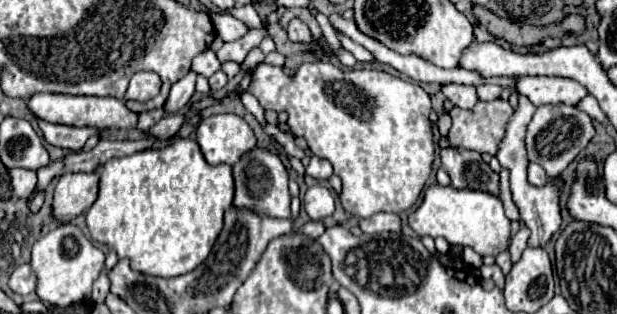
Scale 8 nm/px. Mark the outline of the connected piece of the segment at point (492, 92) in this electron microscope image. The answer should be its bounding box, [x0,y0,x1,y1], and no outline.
[477,84,501,102]

